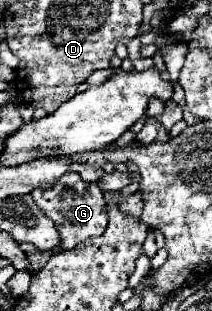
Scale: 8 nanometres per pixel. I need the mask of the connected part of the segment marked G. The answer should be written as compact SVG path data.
M76 172L64 174L48 190L32 190L32 196L34 196L34 202L48 214L48 218L56 224L56 228L60 232L62 246L56 248L54 252L70 250L76 244L80 244L82 240L100 236L106 230L108 216L106 216L106 204L104 204L102 190L94 182L84 182L80 178L80 174L76 174Z

